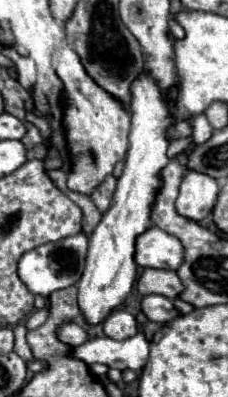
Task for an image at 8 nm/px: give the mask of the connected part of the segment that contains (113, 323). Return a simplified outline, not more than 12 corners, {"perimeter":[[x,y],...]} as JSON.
{"perimeter":[[116,309],[104,321],[106,337],[116,341],[138,333],[128,311]]}

